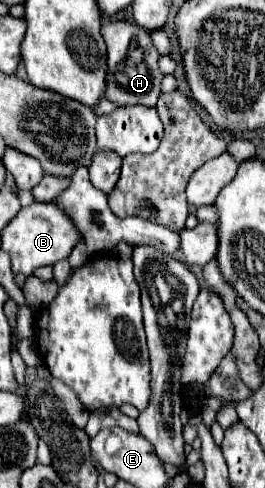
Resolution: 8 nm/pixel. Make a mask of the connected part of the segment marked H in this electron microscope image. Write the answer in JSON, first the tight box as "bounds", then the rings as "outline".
{"bounds":[102,21,162,107],"outline":[[[106,21],[102,25],[102,37],[106,41],[106,89],[104,97],[118,107],[124,105],[156,105],[160,97],[160,79],[162,73],[158,69],[160,53],[152,45],[148,31],[126,21]]]}

